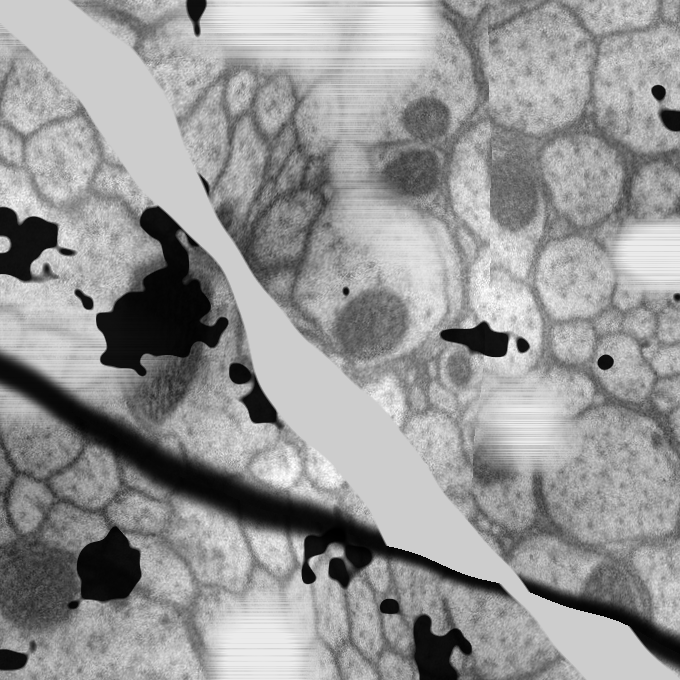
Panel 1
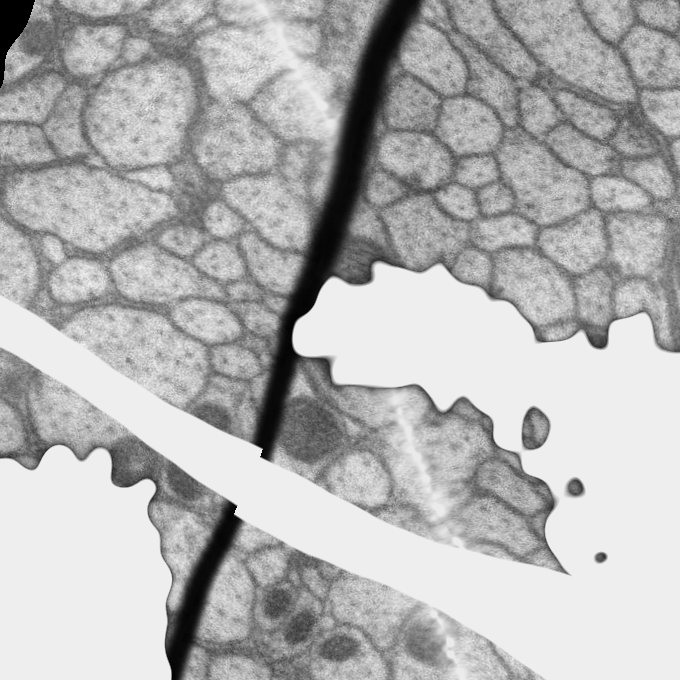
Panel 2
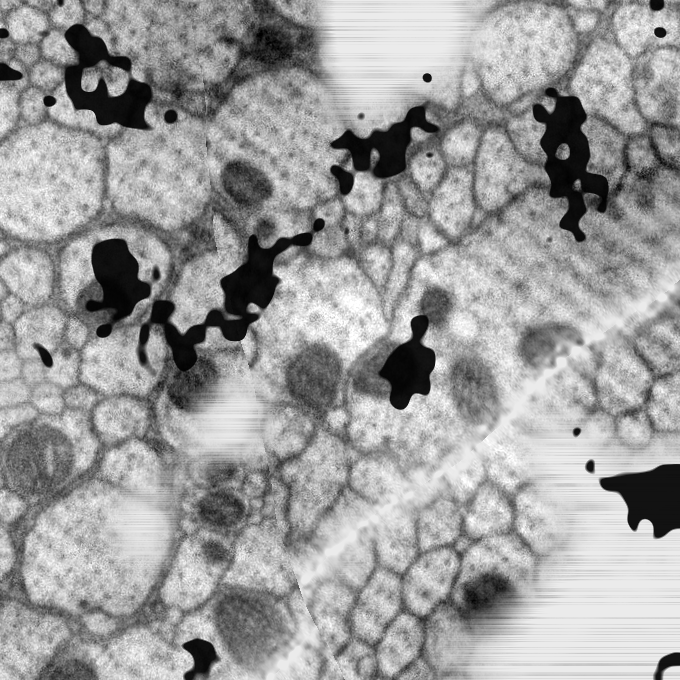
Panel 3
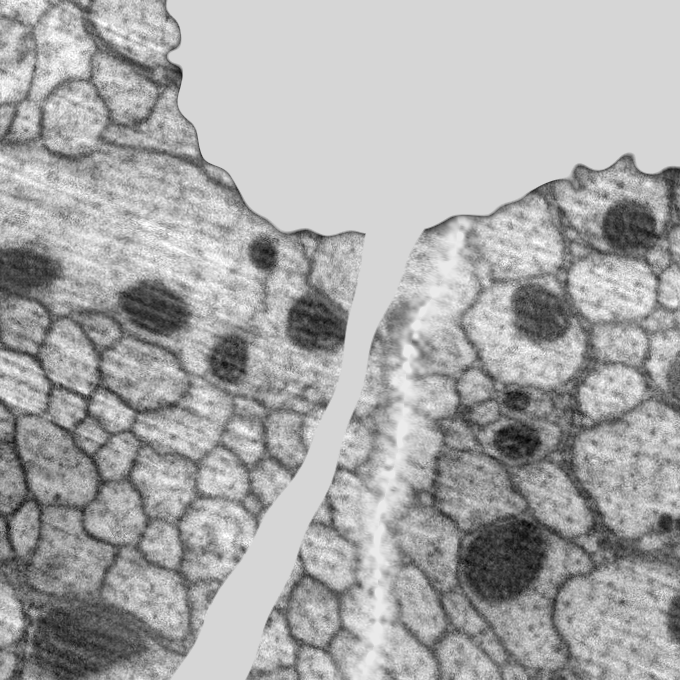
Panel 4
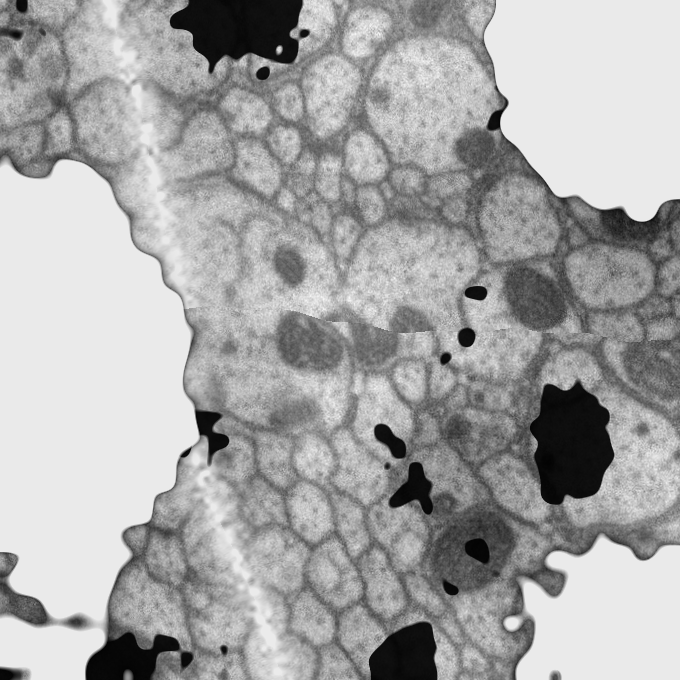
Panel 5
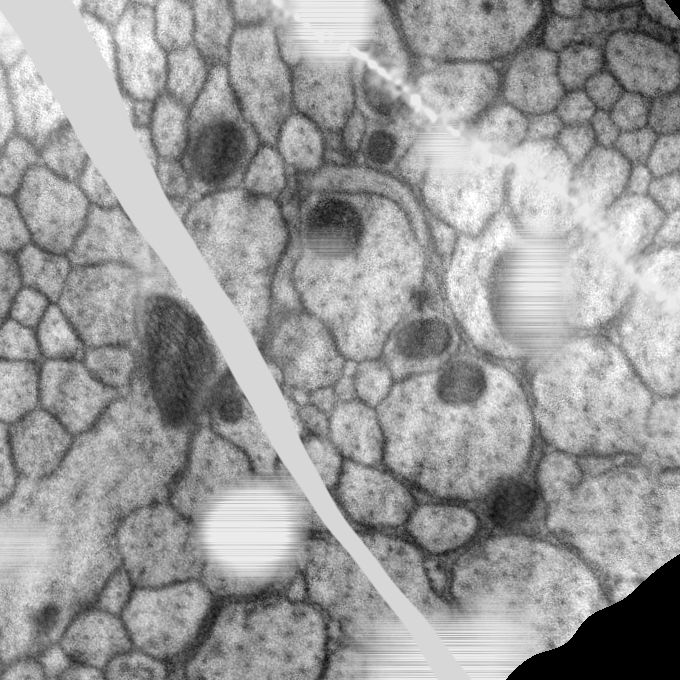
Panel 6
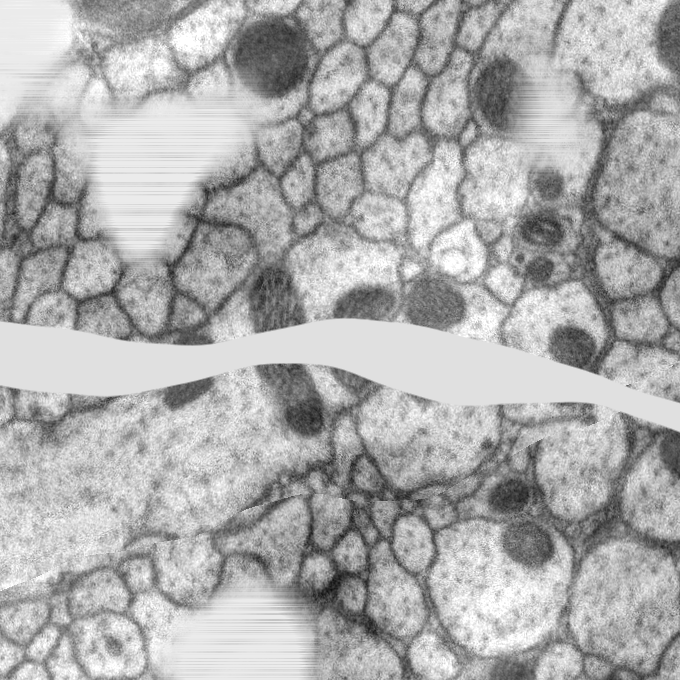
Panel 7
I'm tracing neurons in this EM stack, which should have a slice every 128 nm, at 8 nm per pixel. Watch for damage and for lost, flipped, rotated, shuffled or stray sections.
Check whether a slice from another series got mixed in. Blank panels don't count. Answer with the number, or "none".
none

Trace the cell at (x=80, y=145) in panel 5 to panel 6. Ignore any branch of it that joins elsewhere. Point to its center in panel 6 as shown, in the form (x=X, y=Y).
(x=161, y=549)

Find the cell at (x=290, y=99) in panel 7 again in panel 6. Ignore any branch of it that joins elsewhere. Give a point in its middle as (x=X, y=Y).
(x=34, y=87)

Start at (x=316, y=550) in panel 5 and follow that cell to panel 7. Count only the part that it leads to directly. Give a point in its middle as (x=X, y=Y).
(x=386, y=56)

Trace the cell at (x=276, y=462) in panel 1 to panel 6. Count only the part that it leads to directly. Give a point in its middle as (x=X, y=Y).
(x=263, y=174)

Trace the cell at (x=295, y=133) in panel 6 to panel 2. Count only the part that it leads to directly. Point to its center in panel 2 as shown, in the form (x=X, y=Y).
(x=358, y=477)

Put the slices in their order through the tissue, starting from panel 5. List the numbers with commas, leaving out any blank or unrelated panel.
5, 4, 3, 7, 2, 1, 6

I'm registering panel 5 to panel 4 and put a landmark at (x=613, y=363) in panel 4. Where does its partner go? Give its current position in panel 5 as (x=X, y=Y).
(x=570, y=348)

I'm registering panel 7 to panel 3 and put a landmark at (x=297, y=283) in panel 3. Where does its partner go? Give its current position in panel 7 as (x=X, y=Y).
(x=448, y=464)

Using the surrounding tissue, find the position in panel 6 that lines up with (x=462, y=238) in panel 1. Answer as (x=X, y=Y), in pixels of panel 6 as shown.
(x=441, y=254)

